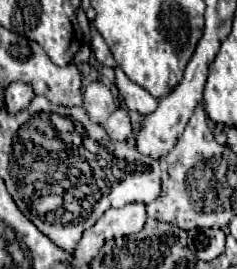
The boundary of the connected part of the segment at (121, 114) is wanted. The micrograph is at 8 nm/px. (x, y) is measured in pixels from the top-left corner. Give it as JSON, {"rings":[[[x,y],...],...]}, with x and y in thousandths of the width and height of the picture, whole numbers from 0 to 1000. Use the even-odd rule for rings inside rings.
{"rings":[[[494,398],[494,405],[468,420],[468,435],[451,442],[443,480],[451,480],[451,502],[460,502],[468,517],[485,517],[485,524],[527,524],[527,517],[561,494],[536,413],[511,405],[511,398]]]}

